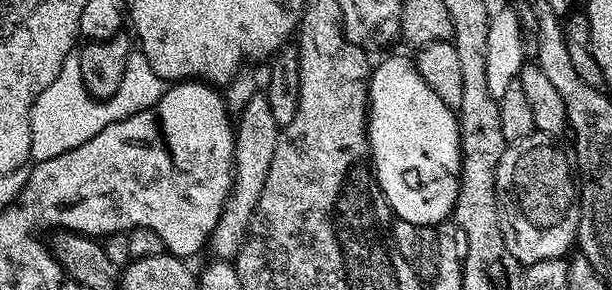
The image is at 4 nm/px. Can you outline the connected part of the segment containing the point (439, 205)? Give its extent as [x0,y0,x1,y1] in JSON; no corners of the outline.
[368,55,462,229]

